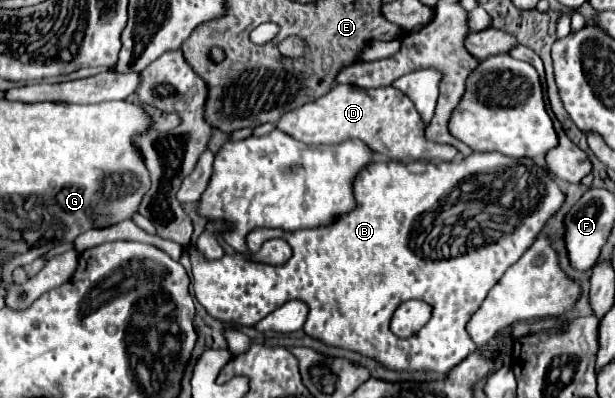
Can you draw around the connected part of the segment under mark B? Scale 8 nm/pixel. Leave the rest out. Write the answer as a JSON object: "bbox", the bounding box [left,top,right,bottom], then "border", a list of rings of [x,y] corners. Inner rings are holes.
{"bbox":[189,153,565,375],"border":[[[471,153],[459,163],[373,161],[367,169],[357,173],[353,193],[355,209],[337,217],[327,227],[299,229],[297,233],[285,233],[283,229],[255,229],[247,235],[247,249],[251,255],[257,253],[267,239],[285,239],[293,247],[293,257],[285,265],[251,261],[247,253],[239,251],[223,255],[217,261],[203,261],[203,257],[189,247],[197,301],[217,321],[237,327],[253,327],[283,303],[299,299],[309,307],[305,333],[315,341],[375,359],[389,371],[433,371],[447,375],[477,349],[465,331],[465,323],[481,307],[481,301],[501,275],[531,247],[545,221],[565,199],[543,167],[535,165],[531,159],[511,159],[501,153]],[[415,297],[421,301],[433,301],[435,319],[431,319],[431,323],[427,323],[417,335],[401,339],[393,335],[389,323],[395,309],[403,301]]]}

